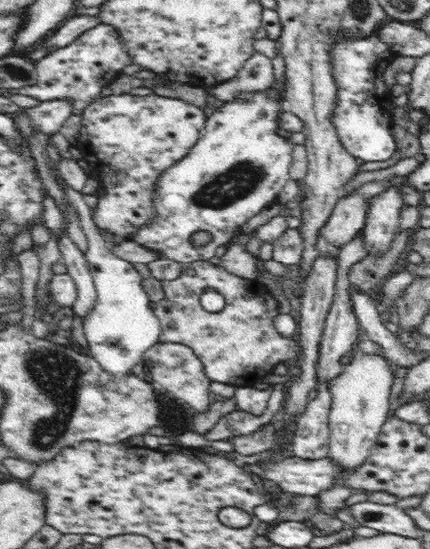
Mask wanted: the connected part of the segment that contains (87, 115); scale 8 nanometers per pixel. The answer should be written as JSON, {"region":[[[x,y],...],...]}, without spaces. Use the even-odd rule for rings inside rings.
{"region":[[[152,93],[147,96],[134,96],[119,94],[103,96],[88,104],[80,114],[82,127],[76,148],[82,157],[93,168],[94,177],[100,182],[100,194],[97,208],[92,210],[92,219],[98,230],[110,233],[128,240],[142,226],[153,222],[156,211],[154,198],[156,198],[156,181],[170,169],[176,162],[186,157],[190,150],[201,138],[207,122],[203,109],[182,101],[178,98],[169,98]]]}

